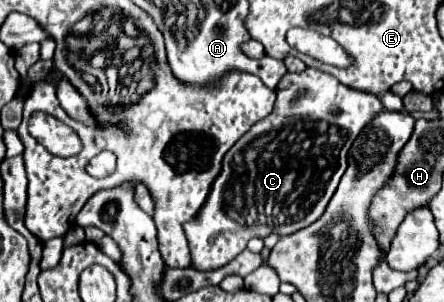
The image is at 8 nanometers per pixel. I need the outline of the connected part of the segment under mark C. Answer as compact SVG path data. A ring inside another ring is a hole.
M307 67L303 73L287 73L281 83L277 85L277 101L275 101L275 109L269 113L269 117L265 117L263 121L257 121L229 151L227 155L223 157L223 167L221 167L221 173L219 177L215 179L213 187L211 187L211 193L203 205L203 209L199 211L199 217L195 217L195 221L189 221L183 225L185 229L185 235L189 239L189 249L191 249L191 267L193 269L199 269L199 271L211 271L211 269L219 269L223 267L225 263L229 263L233 257L237 257L247 241L251 237L265 237L269 233L277 233L277 235L291 235L303 227L309 227L311 223L315 223L323 213L325 213L325 207L327 203L331 201L337 185L339 185L339 179L343 175L343 171L347 169L347 151L351 147L351 143L355 141L355 137L361 133L361 129L371 121L373 115L377 115L379 111L383 109L381 101L377 95L371 95L371 93L361 93L361 91L355 91L355 89L349 89L347 85L339 83L333 75L329 73L323 73L319 69L313 69L313 67Z

